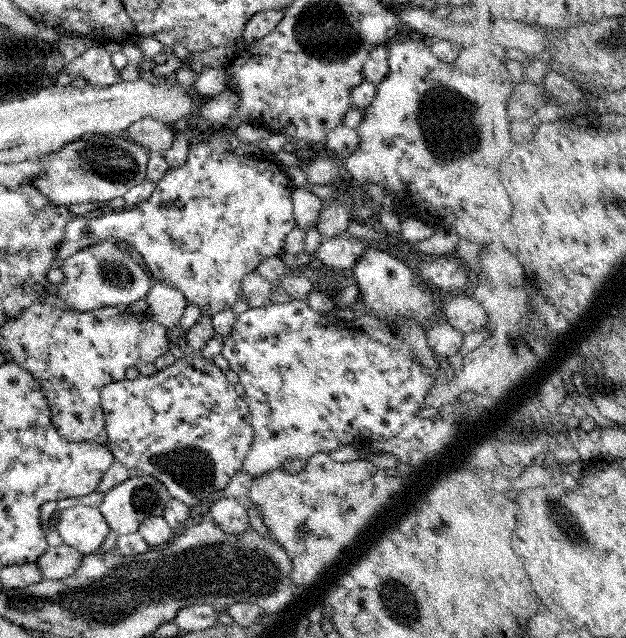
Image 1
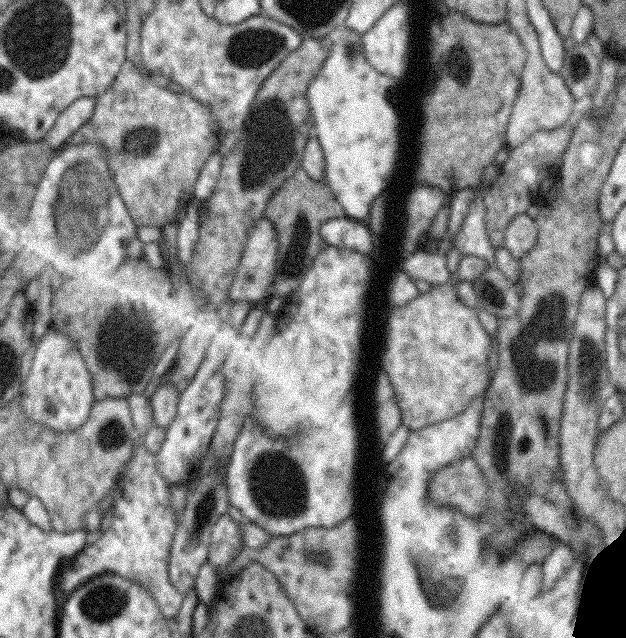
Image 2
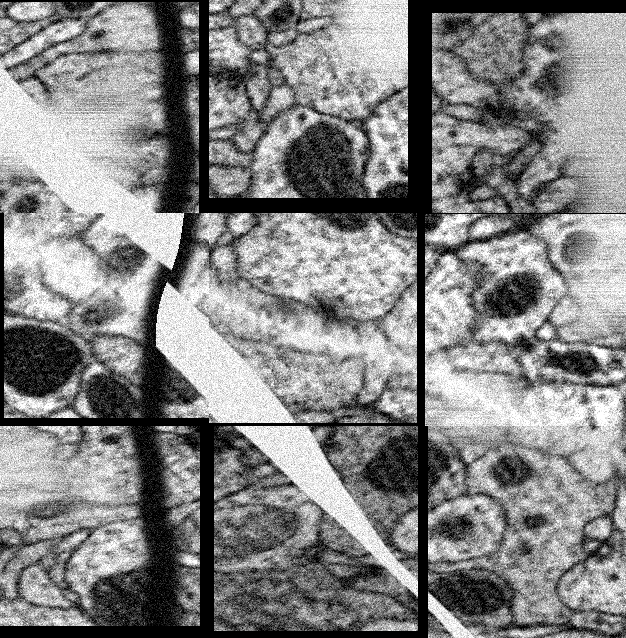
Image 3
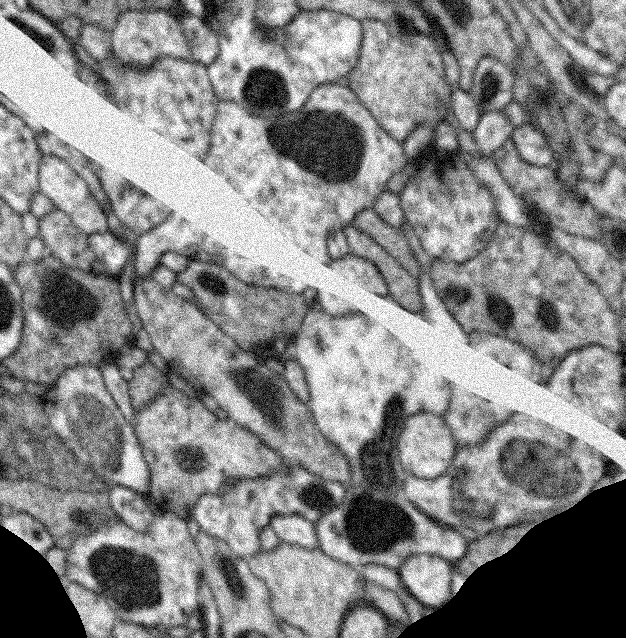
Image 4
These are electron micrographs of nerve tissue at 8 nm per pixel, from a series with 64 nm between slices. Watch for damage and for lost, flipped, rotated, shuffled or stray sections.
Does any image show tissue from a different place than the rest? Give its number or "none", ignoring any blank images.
1

